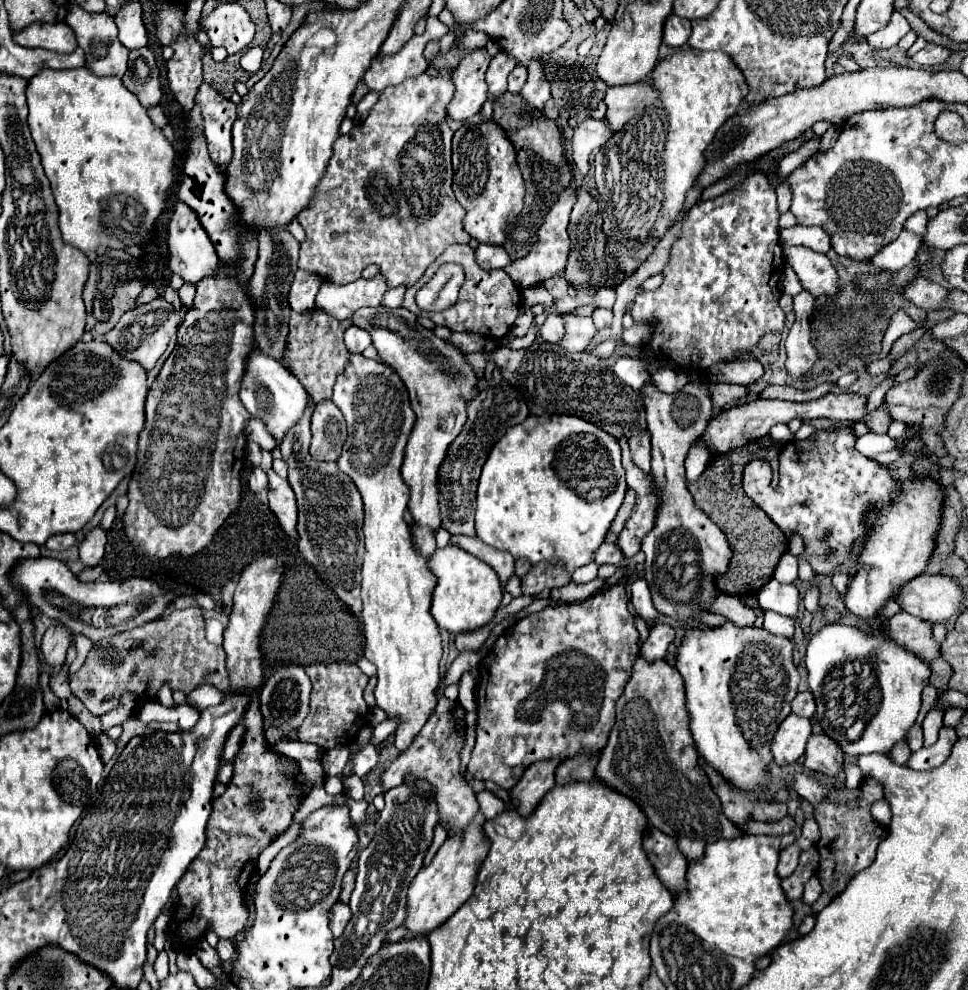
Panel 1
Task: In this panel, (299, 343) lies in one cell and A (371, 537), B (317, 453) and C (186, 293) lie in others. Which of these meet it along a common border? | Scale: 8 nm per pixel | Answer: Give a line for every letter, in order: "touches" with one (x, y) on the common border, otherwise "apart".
A: touches (339, 375)
B: touches (322, 400)
C: apart

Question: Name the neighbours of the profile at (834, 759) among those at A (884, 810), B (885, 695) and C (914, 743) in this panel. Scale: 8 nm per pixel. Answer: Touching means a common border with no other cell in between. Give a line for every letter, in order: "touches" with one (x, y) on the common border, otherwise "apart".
A: apart
B: touches (837, 742)
C: apart

